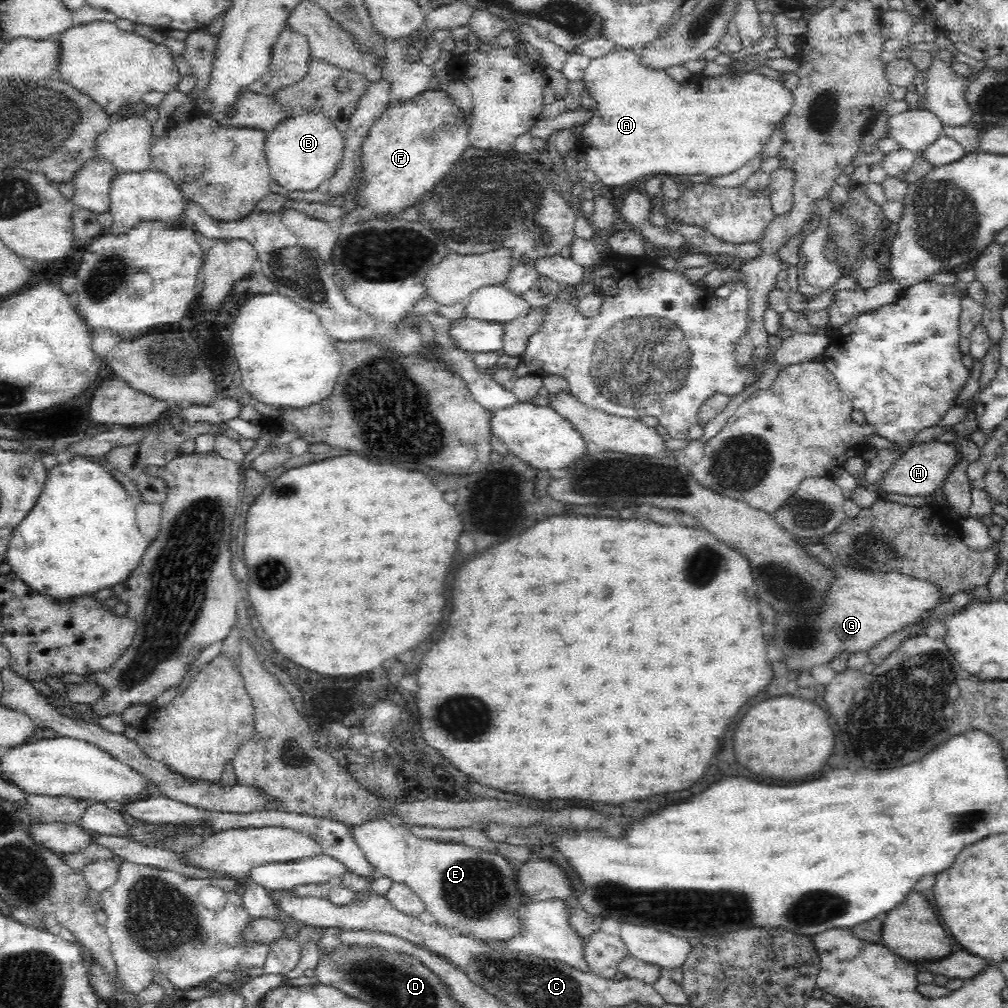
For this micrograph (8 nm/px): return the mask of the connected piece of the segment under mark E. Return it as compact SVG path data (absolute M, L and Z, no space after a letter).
M384 820L365 822L362 826L352 828L351 831L366 859L378 871L377 874L388 876L393 882L406 883L412 892L422 899L427 911L436 918L435 922L446 927L452 934L506 946L507 942L525 933L527 929L525 910L532 903L532 898L521 889L512 862L506 860L504 856L466 844L418 838L408 826L392 824Z

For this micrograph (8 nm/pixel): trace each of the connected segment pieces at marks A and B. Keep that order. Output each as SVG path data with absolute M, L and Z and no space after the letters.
M618 49L606 56L600 58L593 58L590 64L586 67L583 82L585 87L588 88L590 96L592 96L592 102L594 102L594 108L590 109L590 118L582 125L582 132L580 136L577 136L574 140L573 149L582 154L582 164L586 170L592 170L598 180L609 186L622 186L622 184L636 182L642 182L644 179L650 176L662 176L669 174L689 175L689 174L707 174L713 176L722 176L722 174L728 174L728 172L734 172L738 170L742 165L746 164L748 160L756 157L760 154L762 146L768 142L768 138L772 134L772 126L776 120L784 118L794 106L794 95L779 81L774 78L768 78L767 76L758 73L756 70L743 72L730 76L729 74L714 77L702 78L699 86L695 86L694 83L677 82L672 79L665 71L666 68L654 68L643 61L639 50Z
M296 115L267 133L265 155L272 180L290 192L312 192L322 189L335 175L342 158L344 141L332 121L322 115Z

